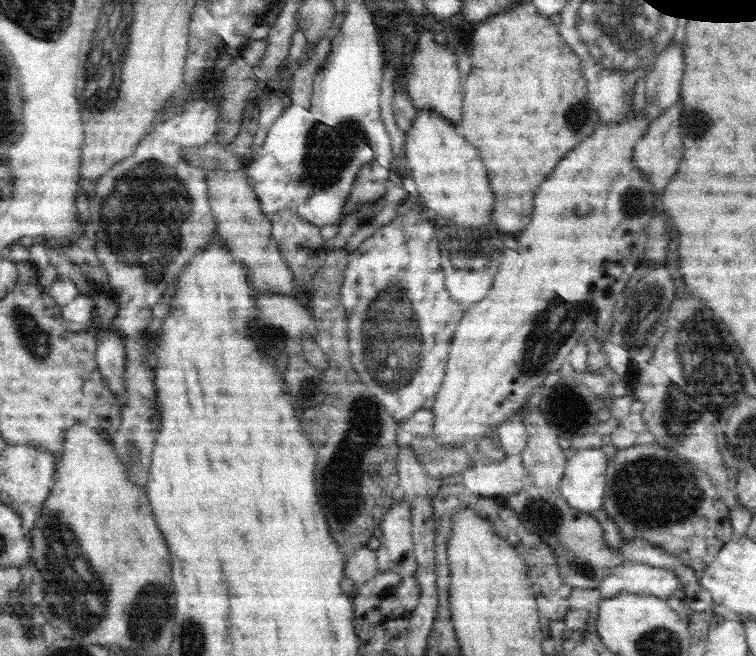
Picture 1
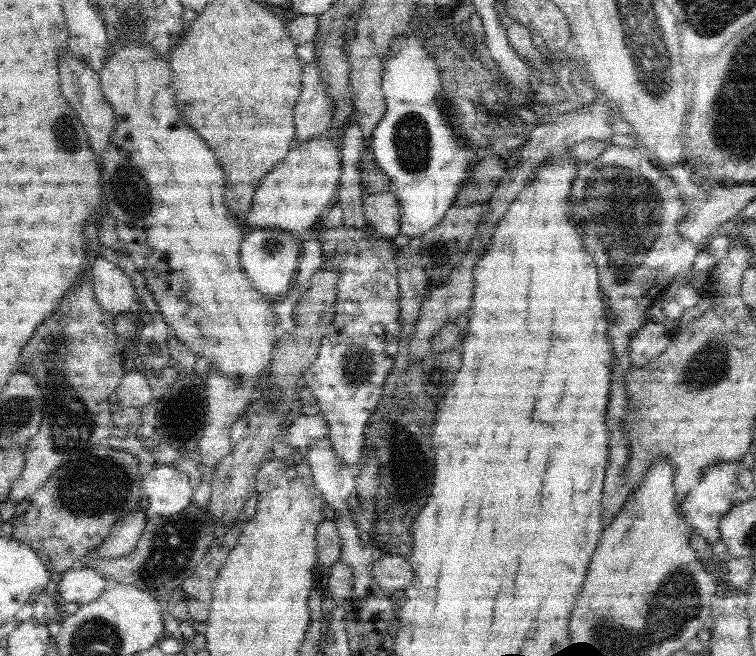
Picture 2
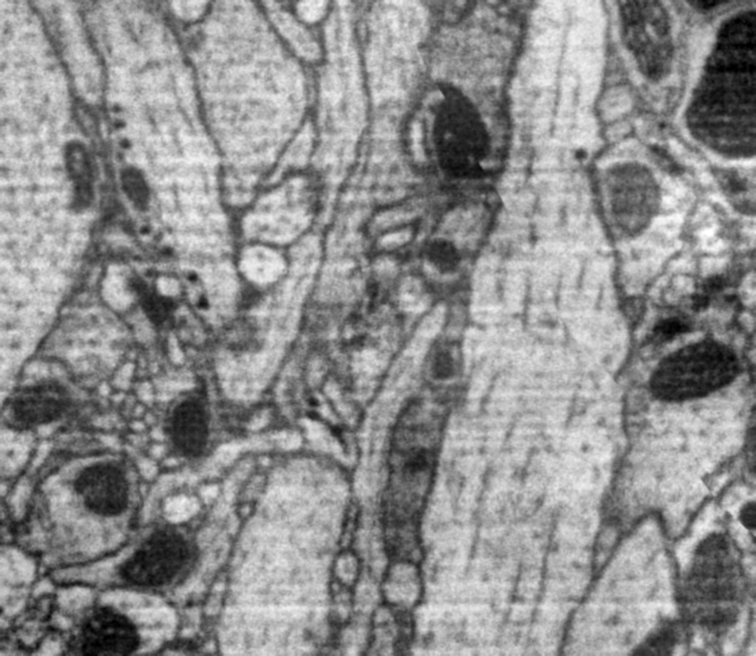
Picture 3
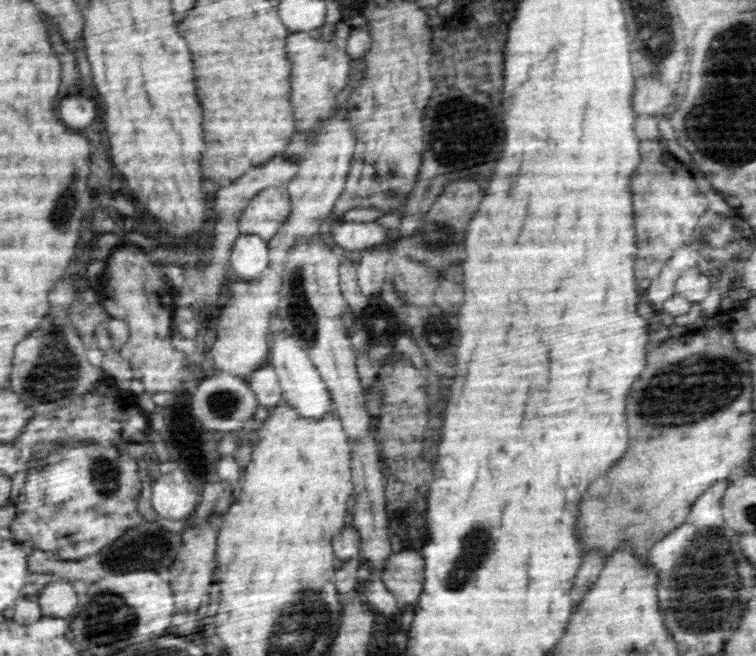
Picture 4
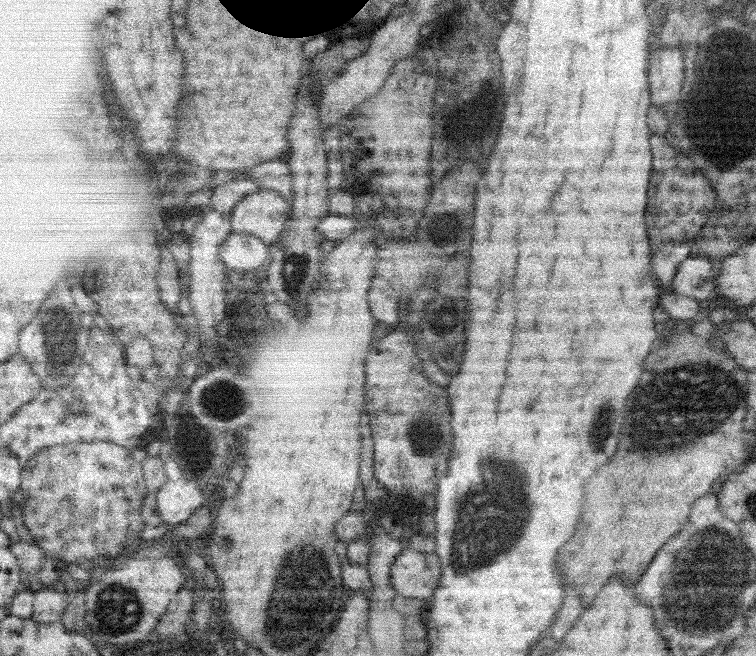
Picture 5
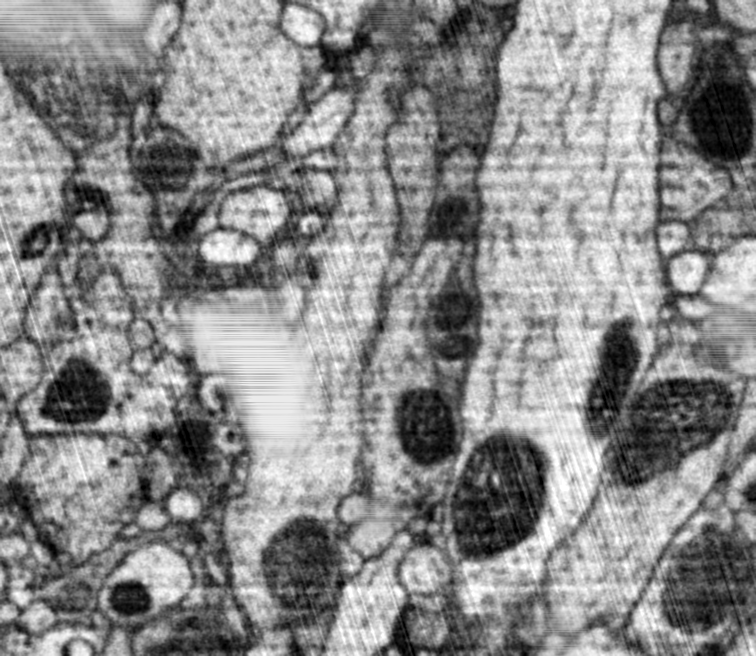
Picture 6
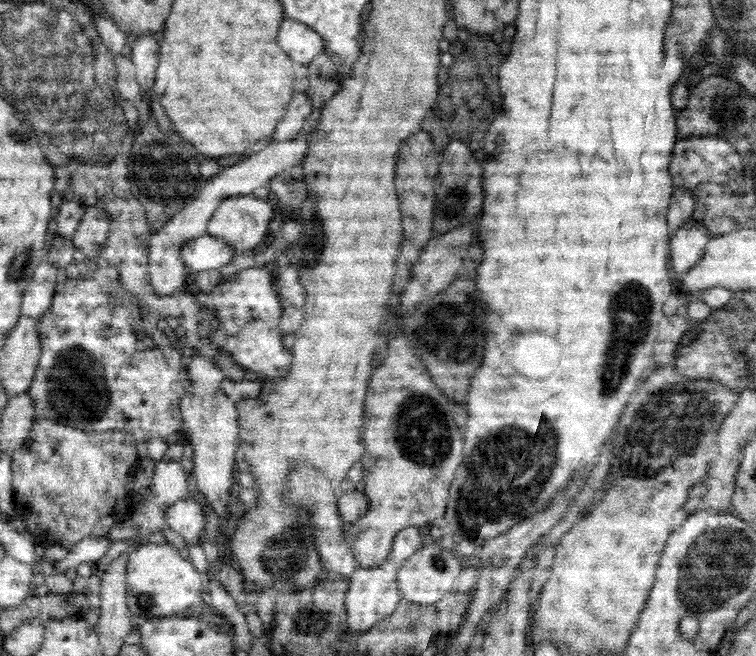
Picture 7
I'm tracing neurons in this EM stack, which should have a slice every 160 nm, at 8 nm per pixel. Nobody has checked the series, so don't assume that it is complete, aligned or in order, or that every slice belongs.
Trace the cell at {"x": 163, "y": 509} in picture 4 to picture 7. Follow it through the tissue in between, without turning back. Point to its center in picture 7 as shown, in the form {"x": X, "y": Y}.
{"x": 187, "y": 517}

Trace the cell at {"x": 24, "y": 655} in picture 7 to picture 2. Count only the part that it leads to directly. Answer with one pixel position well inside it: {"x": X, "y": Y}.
{"x": 84, "y": 586}

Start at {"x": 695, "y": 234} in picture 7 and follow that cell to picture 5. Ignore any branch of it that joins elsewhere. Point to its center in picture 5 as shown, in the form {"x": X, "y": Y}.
{"x": 695, "y": 278}

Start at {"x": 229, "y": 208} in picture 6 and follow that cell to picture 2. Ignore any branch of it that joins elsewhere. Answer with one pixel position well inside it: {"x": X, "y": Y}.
{"x": 300, "y": 189}

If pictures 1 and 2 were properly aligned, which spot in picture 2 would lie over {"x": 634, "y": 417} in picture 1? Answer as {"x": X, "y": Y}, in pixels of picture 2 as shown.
{"x": 114, "y": 423}

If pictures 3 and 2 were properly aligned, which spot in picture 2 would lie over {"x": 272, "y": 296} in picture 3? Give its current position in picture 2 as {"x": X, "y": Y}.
{"x": 267, "y": 288}

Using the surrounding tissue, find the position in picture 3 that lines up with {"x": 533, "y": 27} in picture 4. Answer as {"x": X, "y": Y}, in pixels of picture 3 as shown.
{"x": 528, "y": 19}

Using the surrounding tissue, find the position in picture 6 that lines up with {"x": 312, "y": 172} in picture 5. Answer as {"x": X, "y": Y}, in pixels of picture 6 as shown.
{"x": 312, "y": 172}

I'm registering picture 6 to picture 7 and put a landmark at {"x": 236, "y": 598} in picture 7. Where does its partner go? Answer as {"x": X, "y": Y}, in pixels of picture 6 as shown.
{"x": 240, "y": 587}

